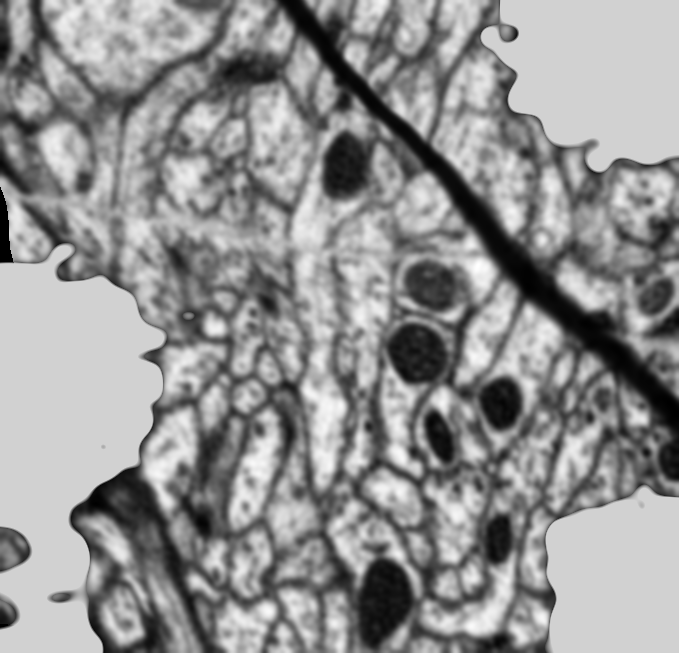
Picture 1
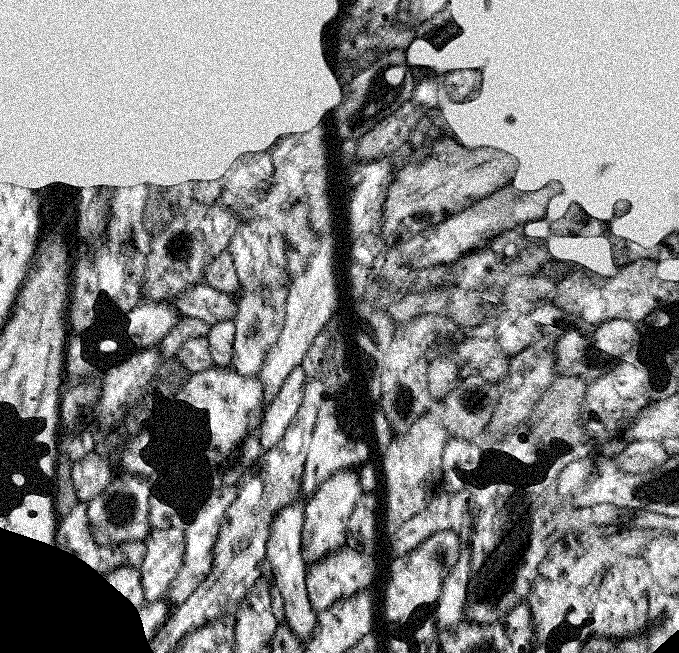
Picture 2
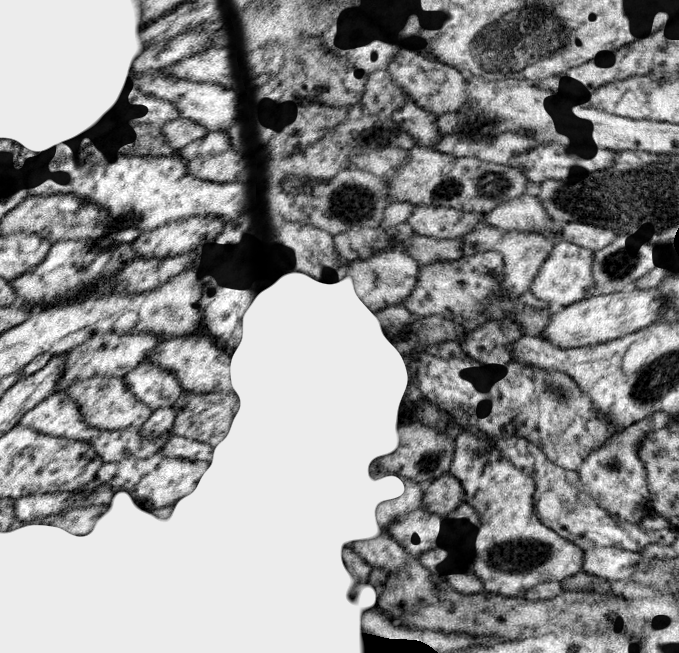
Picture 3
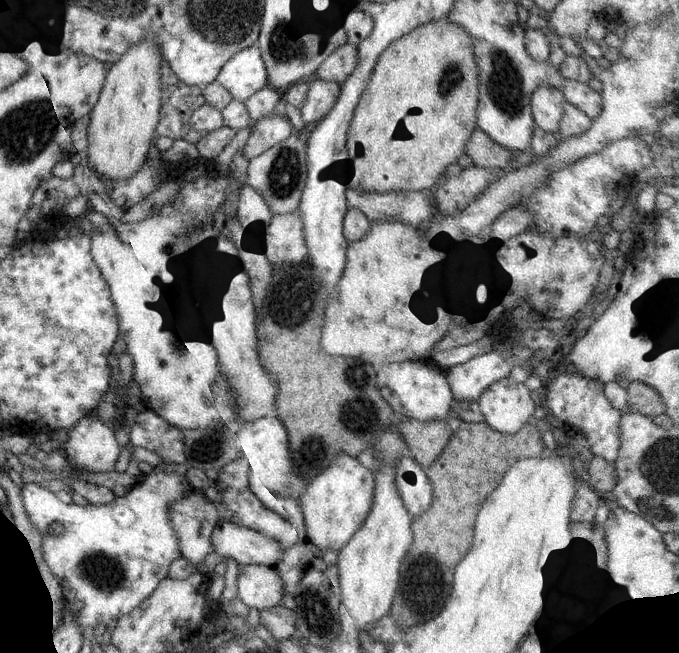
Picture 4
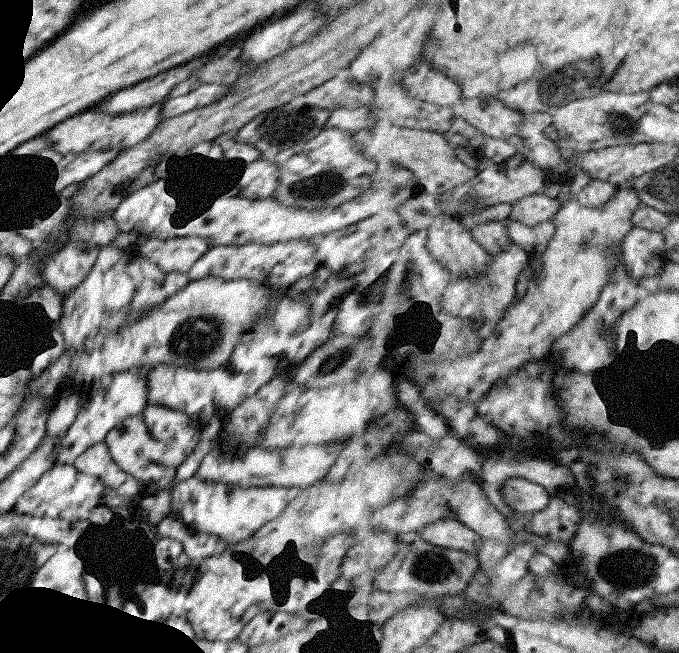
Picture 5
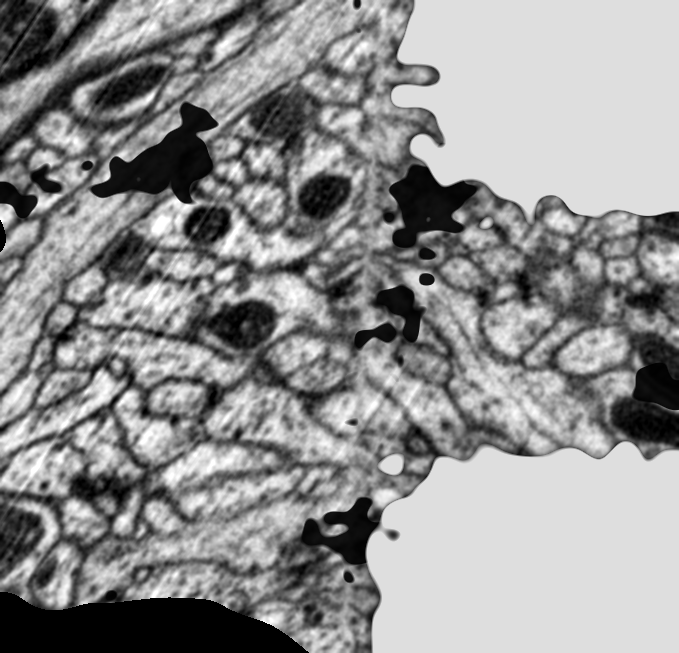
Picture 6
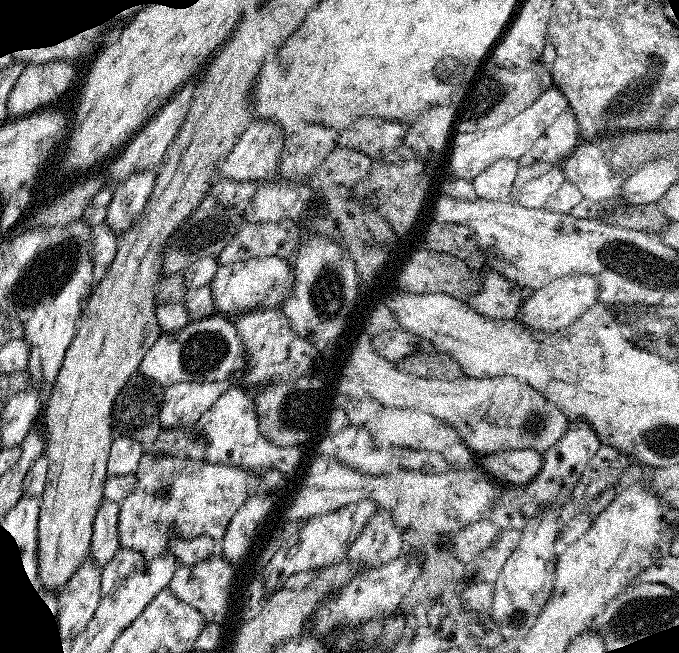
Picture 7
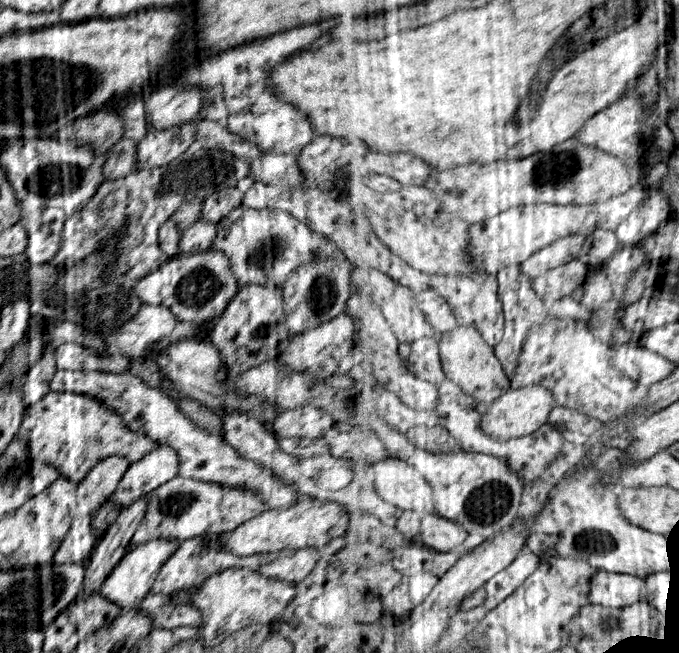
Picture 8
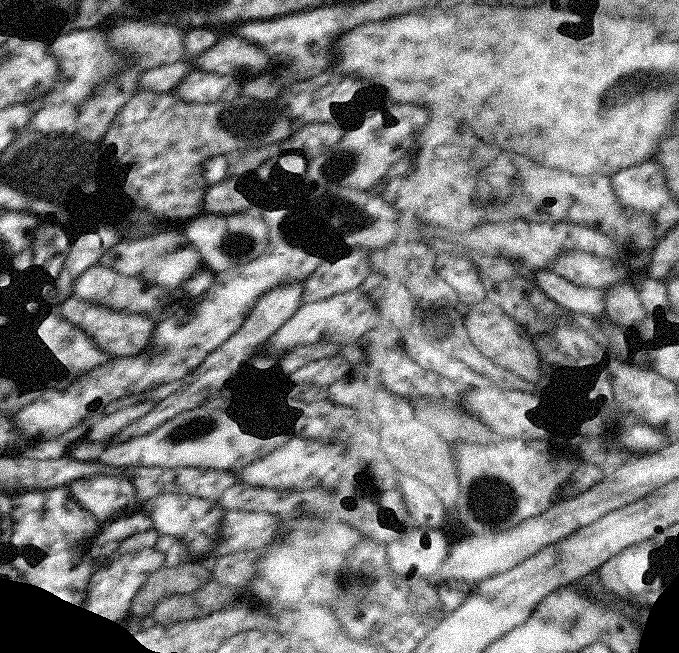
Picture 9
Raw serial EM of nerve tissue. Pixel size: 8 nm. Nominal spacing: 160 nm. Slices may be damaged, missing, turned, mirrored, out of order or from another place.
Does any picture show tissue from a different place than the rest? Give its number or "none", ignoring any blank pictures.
4

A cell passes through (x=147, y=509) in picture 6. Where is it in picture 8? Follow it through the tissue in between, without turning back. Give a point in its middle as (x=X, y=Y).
(x=195, y=560)

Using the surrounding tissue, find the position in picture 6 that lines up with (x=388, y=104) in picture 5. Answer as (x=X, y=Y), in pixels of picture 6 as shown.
(x=380, y=84)

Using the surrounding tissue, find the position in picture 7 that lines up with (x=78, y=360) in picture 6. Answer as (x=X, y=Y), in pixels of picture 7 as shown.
(x=145, y=519)

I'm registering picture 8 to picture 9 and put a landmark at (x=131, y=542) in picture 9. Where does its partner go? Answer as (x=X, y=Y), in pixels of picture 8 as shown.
(x=161, y=634)

